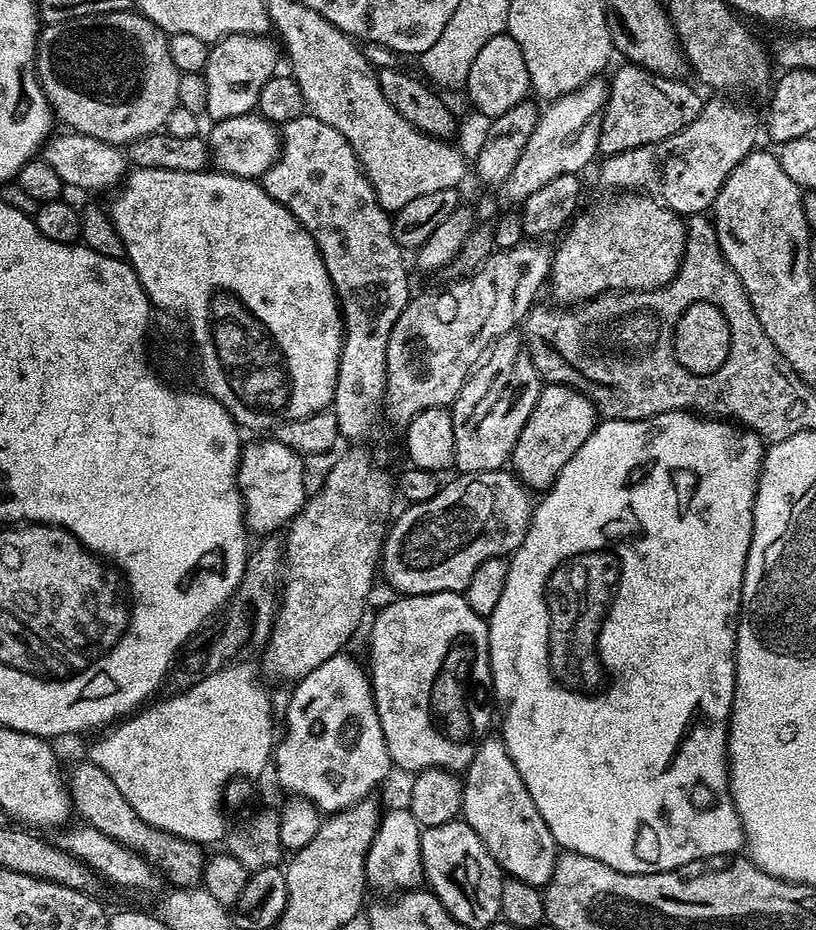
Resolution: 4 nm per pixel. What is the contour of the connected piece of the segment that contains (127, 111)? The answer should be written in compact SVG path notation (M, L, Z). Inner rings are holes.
M129 10L115 12L105 16L87 16L81 20L67 20L61 24L44 24L40 30L40 38L36 41L36 76L40 80L42 90L46 94L48 104L53 113L65 120L67 127L73 132L81 132L90 138L102 138L102 142L110 142L117 146L133 144L138 138L148 136L151 132L159 132L164 127L166 118L178 106L178 82L180 71L170 62L170 50L168 49L168 36L161 32L156 25L140 15L139 11Z

